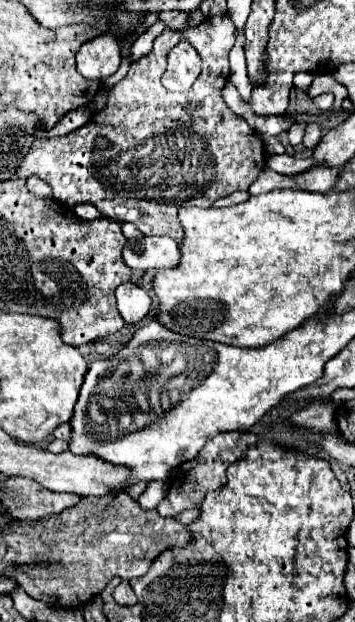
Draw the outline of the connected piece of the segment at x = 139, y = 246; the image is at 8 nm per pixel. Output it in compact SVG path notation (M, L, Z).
M145 236L143 240L127 242L123 248L123 260L129 268L139 270L159 270L159 268L175 268L179 264L181 252L175 240L167 236Z

